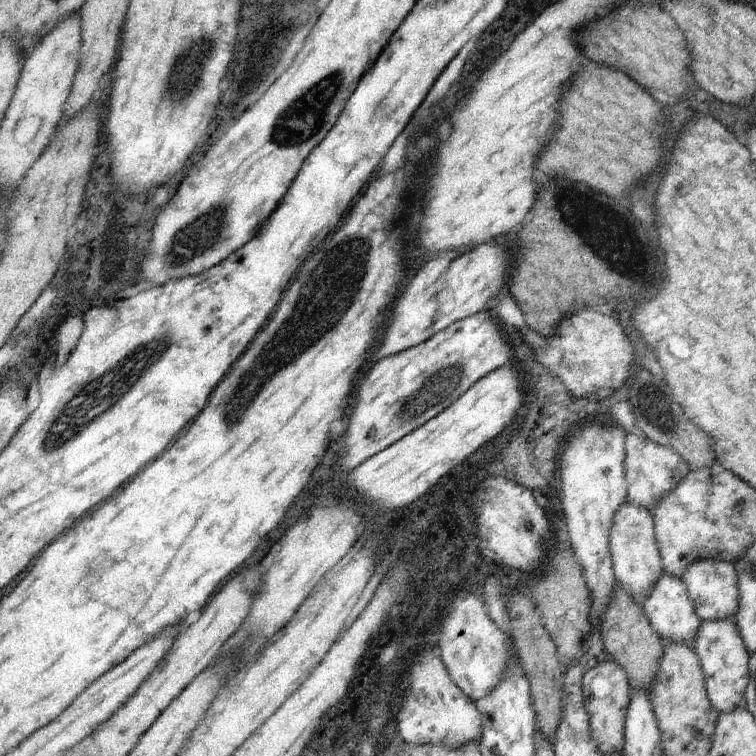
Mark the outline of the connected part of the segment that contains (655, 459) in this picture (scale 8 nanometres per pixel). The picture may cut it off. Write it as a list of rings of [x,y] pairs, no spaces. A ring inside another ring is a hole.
[[[633,433],[626,438],[626,477],[628,500],[635,506],[653,510],[662,497],[675,490],[689,472],[687,461],[673,447],[666,447],[651,439],[643,439]]]

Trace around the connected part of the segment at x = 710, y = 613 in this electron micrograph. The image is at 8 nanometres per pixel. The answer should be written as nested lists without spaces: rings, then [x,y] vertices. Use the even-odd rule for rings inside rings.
[[[705,558],[693,561],[682,576],[687,585],[687,594],[694,605],[695,614],[701,621],[715,619],[733,620],[738,612],[740,590],[736,568],[731,563]]]

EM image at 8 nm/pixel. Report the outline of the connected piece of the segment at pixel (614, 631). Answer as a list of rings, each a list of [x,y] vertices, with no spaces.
[[[616,582],[614,600],[606,610],[606,616],[602,618],[600,633],[605,642],[606,651],[627,671],[631,688],[651,692],[649,689],[654,686],[660,661],[666,652],[666,641],[654,629],[645,609],[635,602],[628,590],[619,582]]]

